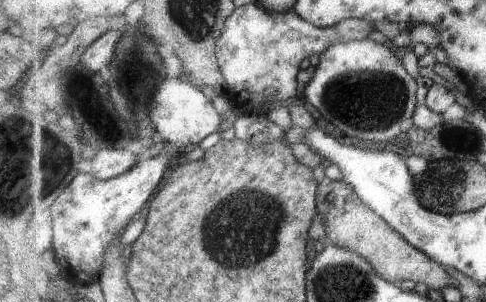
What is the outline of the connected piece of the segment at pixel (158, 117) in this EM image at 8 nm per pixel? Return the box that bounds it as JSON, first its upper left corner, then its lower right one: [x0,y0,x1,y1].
[150,76,223,151]

